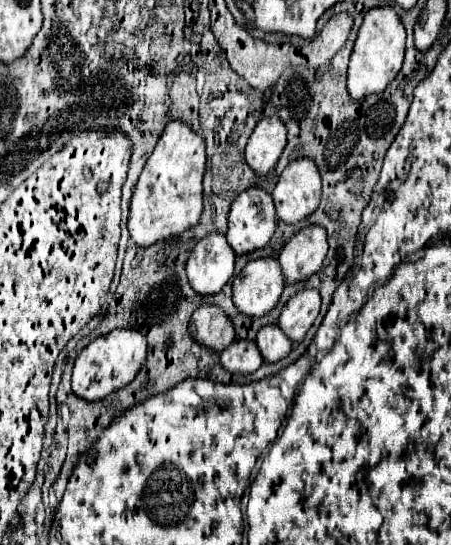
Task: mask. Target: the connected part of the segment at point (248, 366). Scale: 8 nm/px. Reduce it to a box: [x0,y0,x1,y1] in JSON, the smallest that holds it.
[220,339,262,375]

